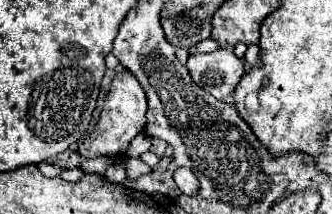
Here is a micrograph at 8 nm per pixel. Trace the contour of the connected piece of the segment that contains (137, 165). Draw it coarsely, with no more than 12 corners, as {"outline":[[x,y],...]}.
{"outline":[[130,157],[125,165],[127,177],[133,181],[144,170],[151,170],[138,158]]}

